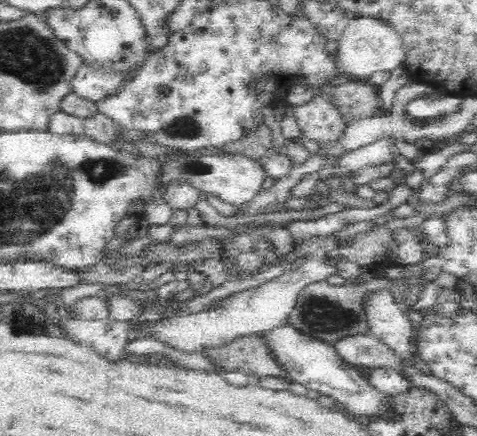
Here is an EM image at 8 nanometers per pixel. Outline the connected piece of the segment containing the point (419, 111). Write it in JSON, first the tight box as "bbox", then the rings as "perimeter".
{"bbox":[406,95,461,121],"perimeter":[[[429,95],[421,96],[410,100],[406,104],[406,111],[414,118],[429,121],[455,112],[461,99],[461,97],[451,95],[444,95],[439,99],[431,98]]]}

